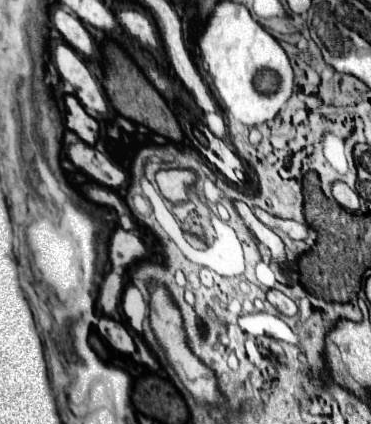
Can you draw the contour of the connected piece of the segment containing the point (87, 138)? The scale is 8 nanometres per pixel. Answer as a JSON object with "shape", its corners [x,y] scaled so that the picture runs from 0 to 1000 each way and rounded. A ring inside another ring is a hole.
{"shape":[[[175,224],[175,295],[181,304],[191,304],[197,314],[208,314],[208,323],[240,342],[256,342],[261,328],[261,309],[267,295],[251,276],[235,271],[235,262],[224,257],[224,248],[213,243],[213,233],[202,224]]]}

